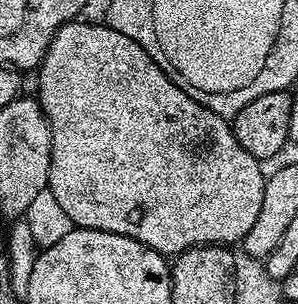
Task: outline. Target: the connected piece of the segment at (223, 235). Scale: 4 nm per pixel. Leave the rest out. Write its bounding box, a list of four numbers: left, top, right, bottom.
[35,18,267,258]

